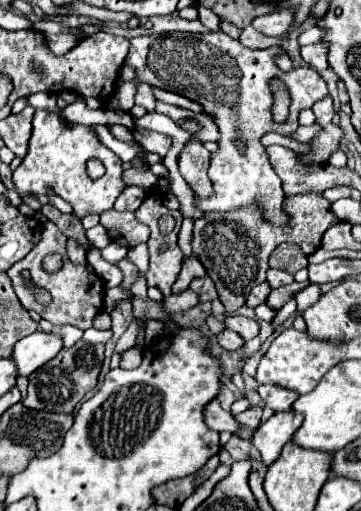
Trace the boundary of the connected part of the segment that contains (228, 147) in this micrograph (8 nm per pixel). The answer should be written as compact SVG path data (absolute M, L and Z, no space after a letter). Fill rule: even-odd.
M172 32L172 34L160 34L160 36L136 36L130 40L130 52L126 56L126 64L132 66L138 74L140 82L148 82L150 86L176 92L180 96L186 96L194 102L198 102L204 108L204 114L208 114L214 124L220 130L218 136L218 150L210 154L210 166L208 166L208 178L212 182L214 194L210 198L198 198L194 194L194 208L208 212L208 210L230 210L234 206L248 206L250 202L258 202L264 210L264 216L270 222L276 222L284 226L288 222L284 210L282 210L282 200L284 192L278 182L278 176L270 170L268 154L266 148L260 144L260 138L266 132L278 132L282 136L292 136L298 130L298 114L304 108L312 108L318 100L328 96L328 86L322 80L322 76L312 70L312 68L294 68L290 72L282 72L274 64L274 54L280 52L278 46L274 48L264 48L264 50L250 50L242 46L238 40L232 40L224 32L210 32L210 34L186 34L186 32ZM278 76L286 84L290 84L290 96L292 96L292 106L290 106L290 116L284 124L272 122L272 92L268 86L268 80Z

